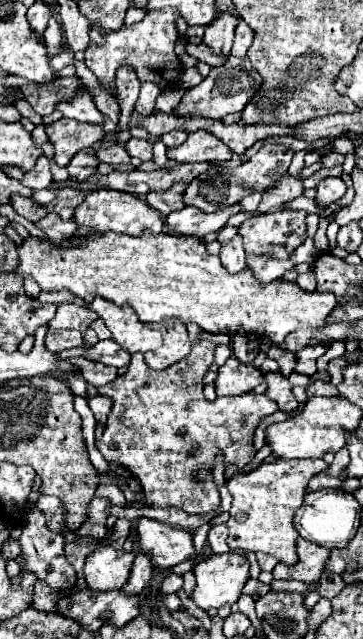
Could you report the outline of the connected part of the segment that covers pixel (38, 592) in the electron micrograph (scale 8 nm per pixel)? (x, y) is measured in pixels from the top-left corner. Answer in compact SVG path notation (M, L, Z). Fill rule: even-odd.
M36 582L34 584L34 602L32 602L32 608L38 608L38 610L52 610L54 612L54 604L62 598L62 596L68 596L70 592L56 592L52 590L50 586L46 586L44 582Z

